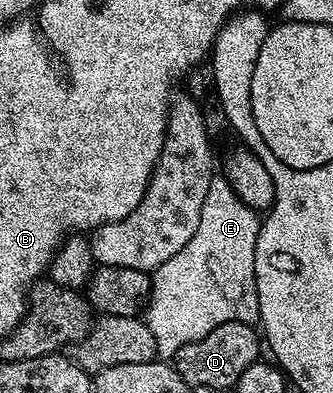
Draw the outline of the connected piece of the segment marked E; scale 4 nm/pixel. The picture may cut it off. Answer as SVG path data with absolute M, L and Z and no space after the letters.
M214 175L207 198L203 198L203 214L199 214L199 227L191 242L187 242L179 254L171 254L171 258L167 258L167 262L163 262L151 276L147 323L155 336L158 357L173 357L183 346L199 342L199 338L207 338L211 330L227 322L256 325L260 321L259 294L255 290L255 242L260 229L258 213L242 202L224 175Z

